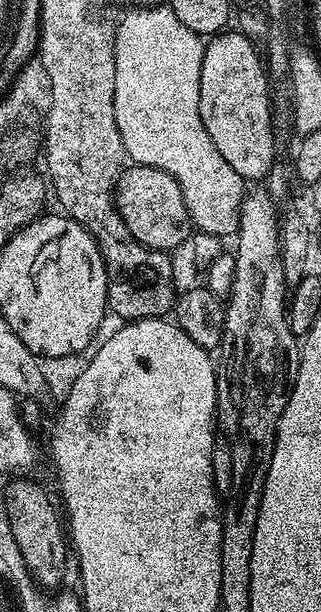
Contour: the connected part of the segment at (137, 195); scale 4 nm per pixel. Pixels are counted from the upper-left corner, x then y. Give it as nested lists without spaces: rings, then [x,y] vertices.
[[[154,166],[126,167],[117,179],[114,190],[117,210],[123,216],[124,223],[144,246],[152,250],[171,252],[181,245],[191,234],[191,219],[187,212],[185,197],[179,184],[169,174]]]

